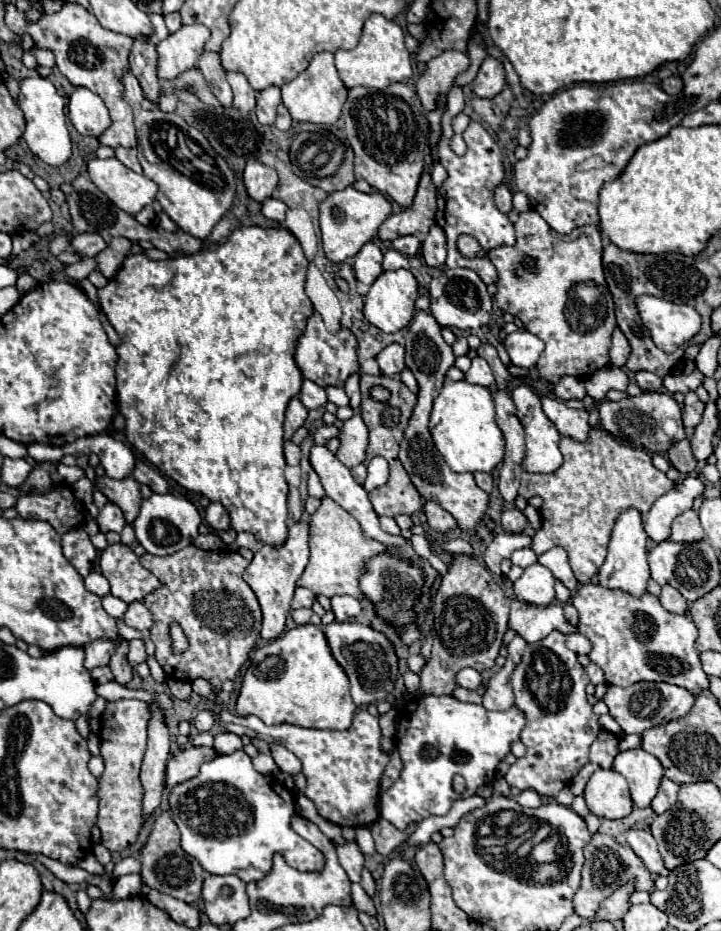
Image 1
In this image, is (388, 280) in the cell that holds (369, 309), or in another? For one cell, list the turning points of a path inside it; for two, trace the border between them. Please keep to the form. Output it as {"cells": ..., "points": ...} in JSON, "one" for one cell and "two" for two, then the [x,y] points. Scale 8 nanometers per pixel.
{"cells":"one","points":[[382,313]]}

